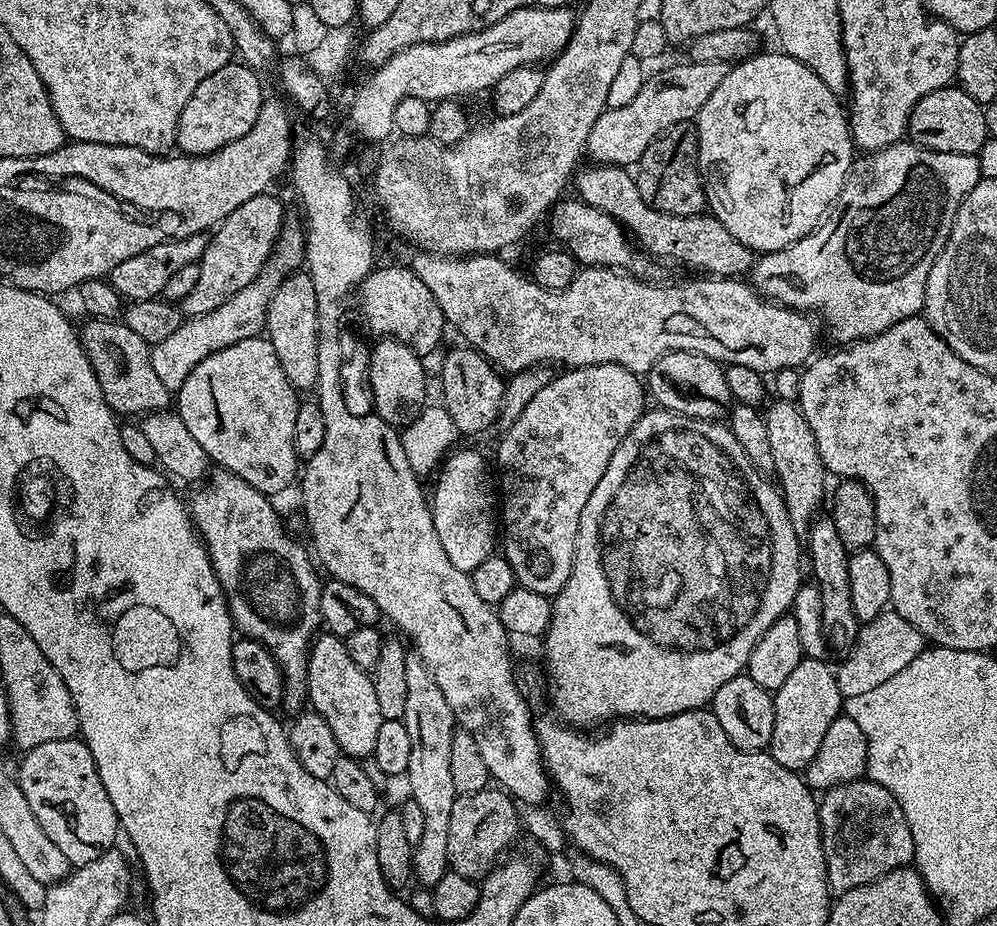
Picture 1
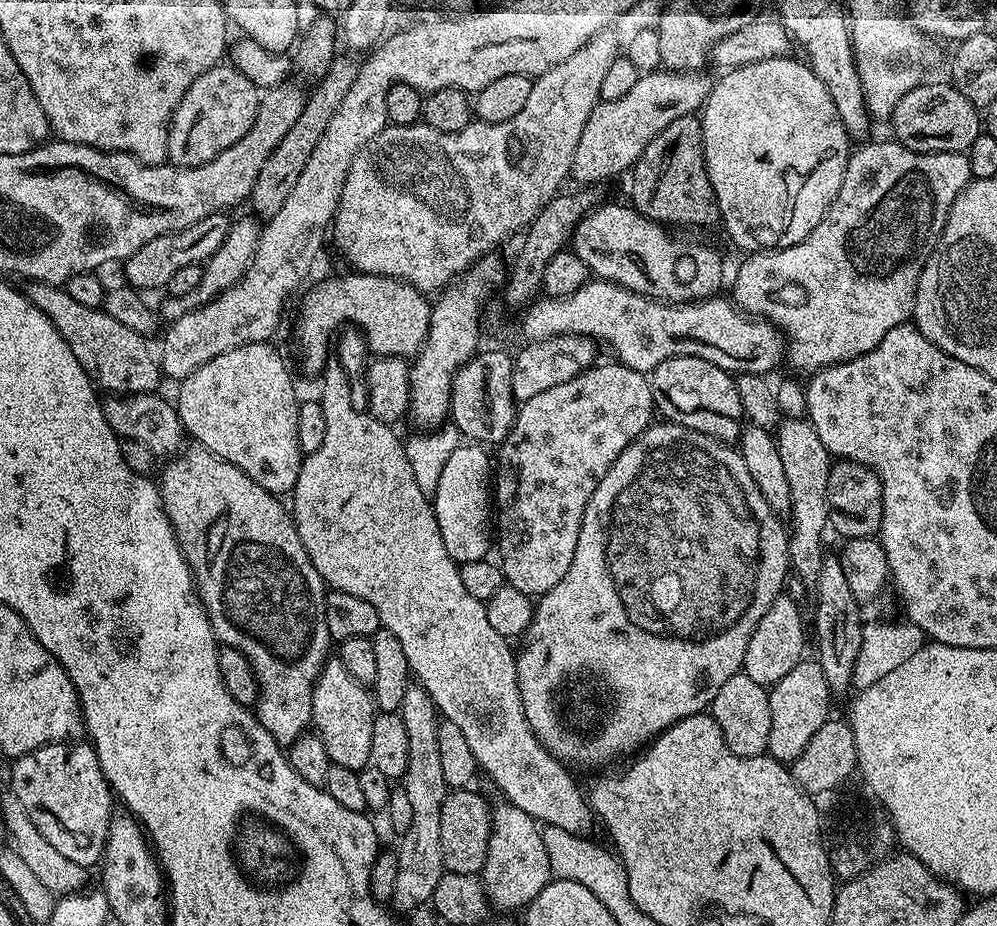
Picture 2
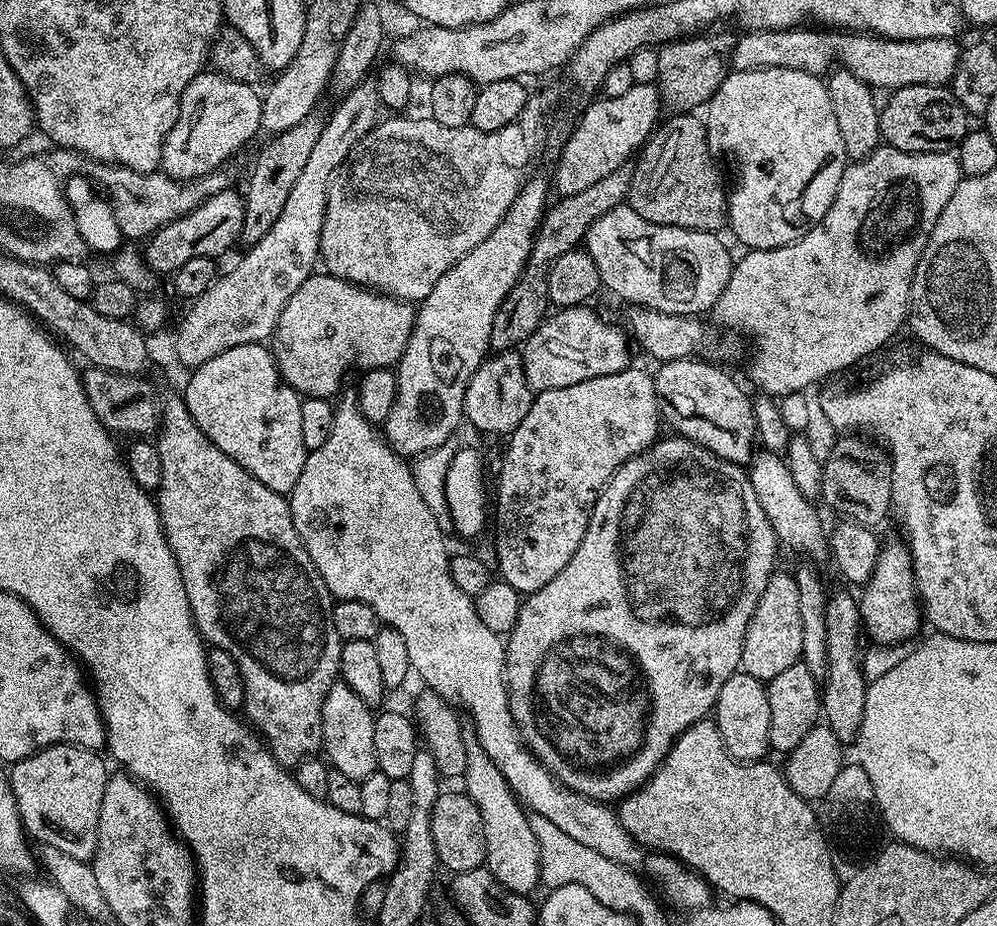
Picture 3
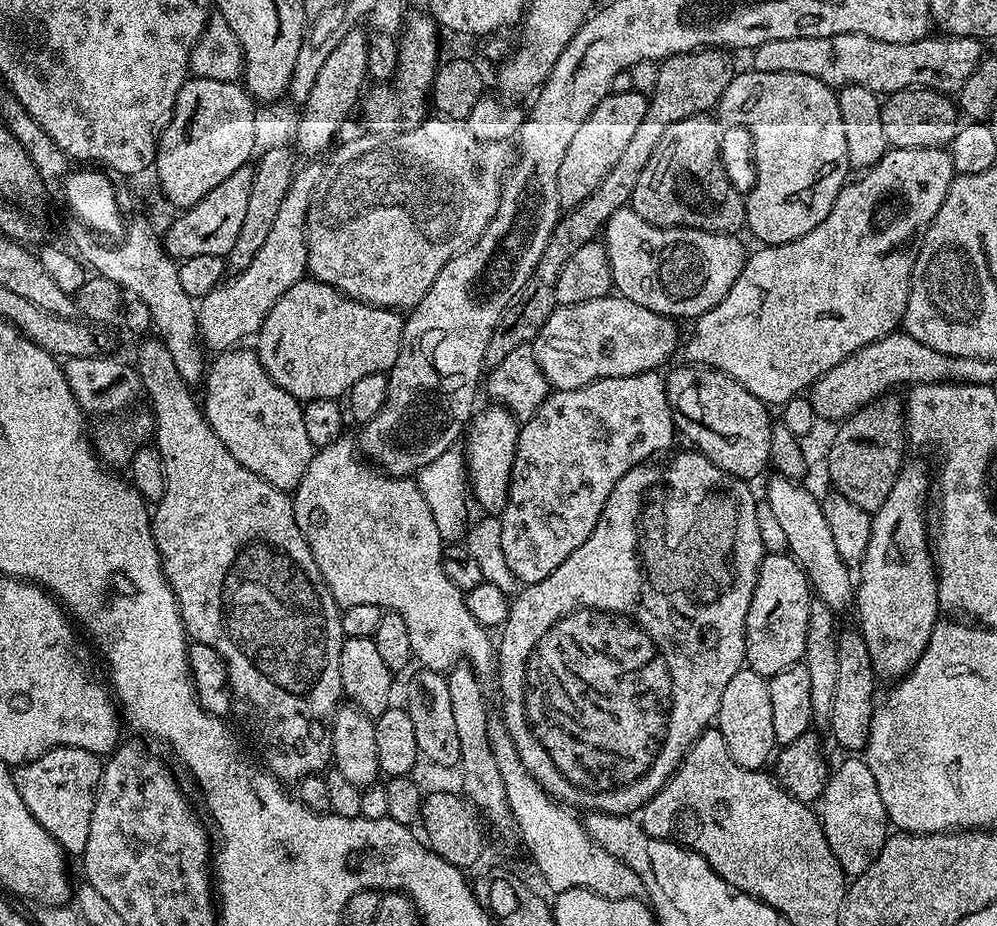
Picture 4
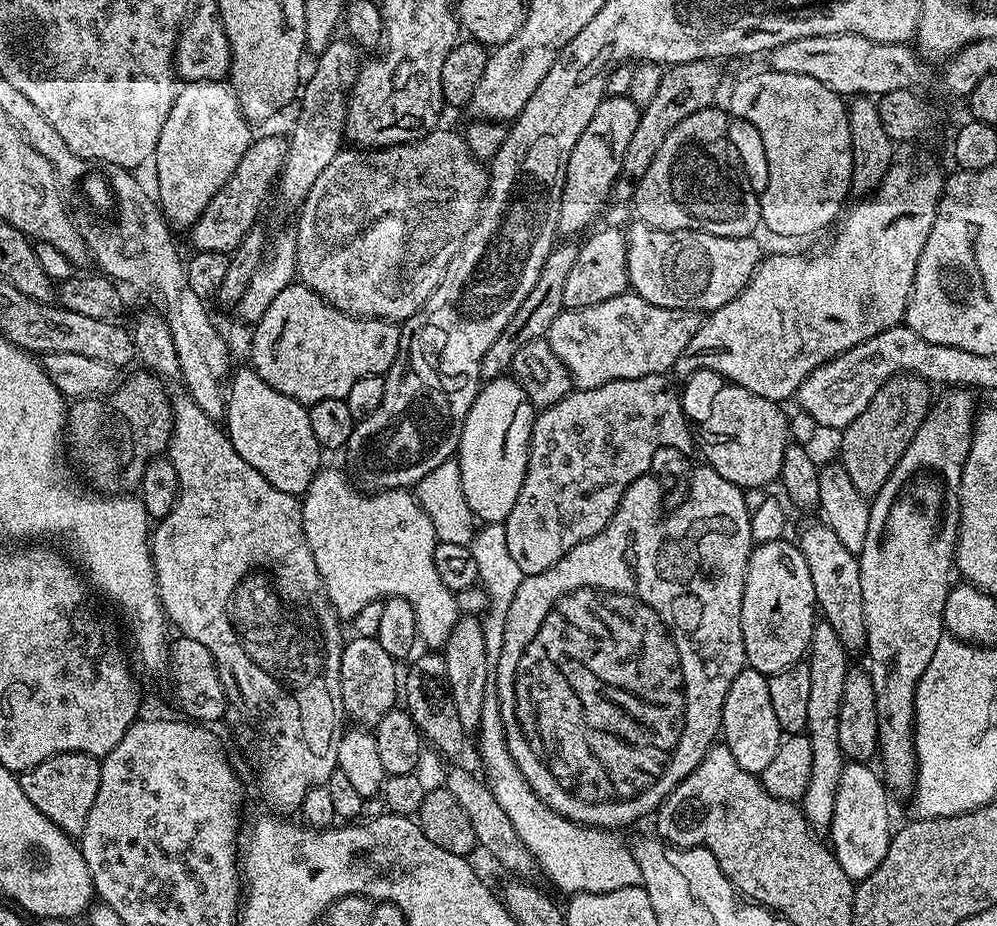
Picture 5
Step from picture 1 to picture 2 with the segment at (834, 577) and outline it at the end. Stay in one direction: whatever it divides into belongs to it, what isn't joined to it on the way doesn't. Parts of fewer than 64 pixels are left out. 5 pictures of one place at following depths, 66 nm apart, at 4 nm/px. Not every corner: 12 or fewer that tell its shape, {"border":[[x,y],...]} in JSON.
{"border":[[825,555],[810,632],[833,697],[853,687],[862,605]]}

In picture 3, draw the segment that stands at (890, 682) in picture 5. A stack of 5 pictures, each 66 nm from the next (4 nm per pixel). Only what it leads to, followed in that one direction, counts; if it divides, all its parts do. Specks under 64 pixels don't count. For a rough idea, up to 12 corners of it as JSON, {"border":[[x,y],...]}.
{"border":[[907,543],[881,547],[859,593],[869,641],[903,645],[922,625]]}

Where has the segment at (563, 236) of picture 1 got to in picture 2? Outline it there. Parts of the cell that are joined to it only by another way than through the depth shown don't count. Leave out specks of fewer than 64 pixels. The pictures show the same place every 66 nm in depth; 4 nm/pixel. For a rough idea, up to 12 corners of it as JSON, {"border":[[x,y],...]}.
{"border":[[601,203],[572,230],[595,279],[666,304],[721,291],[714,249]]}

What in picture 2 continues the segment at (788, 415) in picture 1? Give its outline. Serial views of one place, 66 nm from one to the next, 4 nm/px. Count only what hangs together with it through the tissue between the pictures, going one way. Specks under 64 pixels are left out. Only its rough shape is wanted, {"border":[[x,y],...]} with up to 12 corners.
{"border":[[806,418],[781,419],[788,563],[815,589],[834,463]]}

